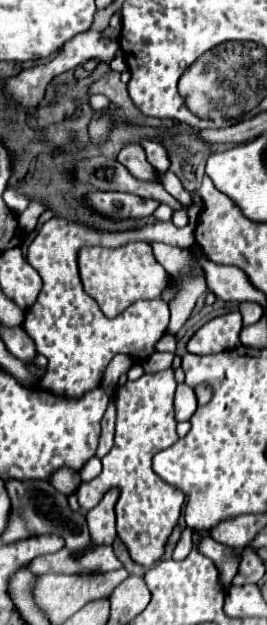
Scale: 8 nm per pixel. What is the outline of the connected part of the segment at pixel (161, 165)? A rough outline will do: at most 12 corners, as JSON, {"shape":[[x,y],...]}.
{"shape":[[142,139],[148,163],[156,171],[168,171],[170,161],[160,143]]}

